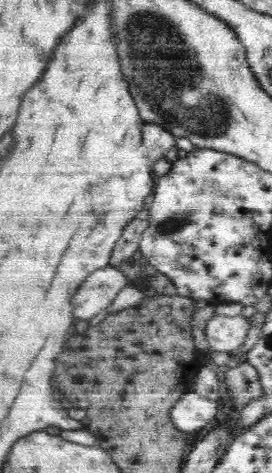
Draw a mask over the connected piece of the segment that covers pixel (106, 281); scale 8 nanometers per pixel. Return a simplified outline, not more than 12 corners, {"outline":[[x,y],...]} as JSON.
{"outline":[[111,265],[91,272],[72,300],[77,320],[110,306],[128,284]]}

